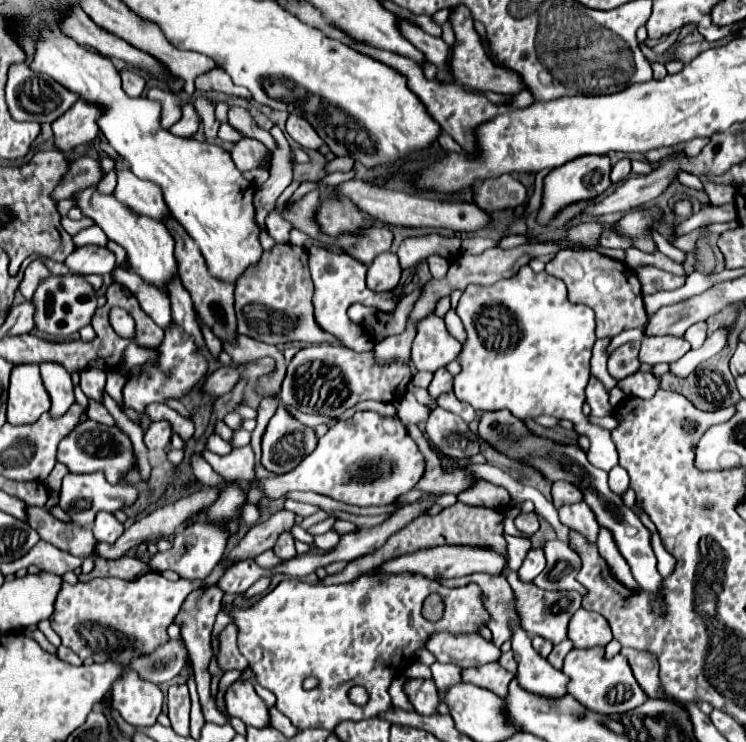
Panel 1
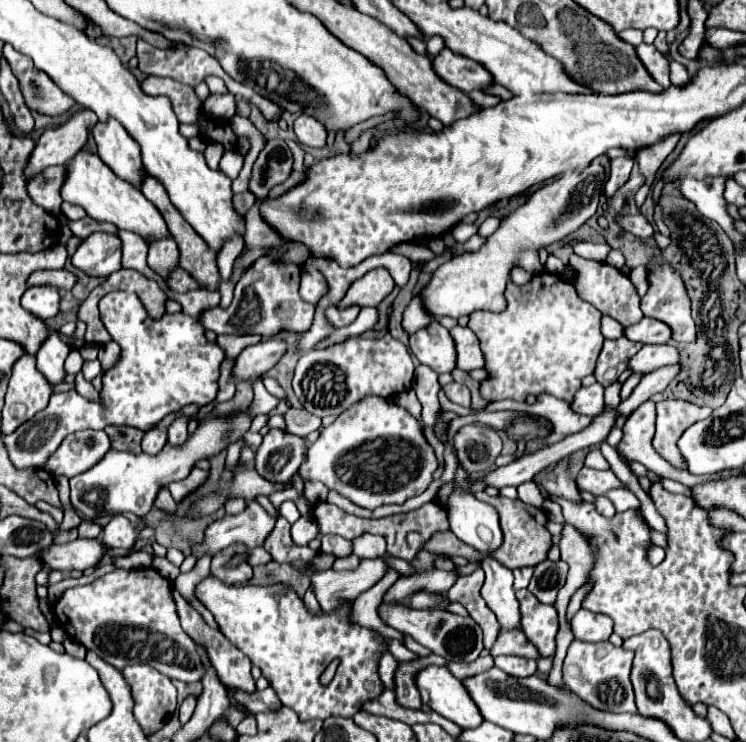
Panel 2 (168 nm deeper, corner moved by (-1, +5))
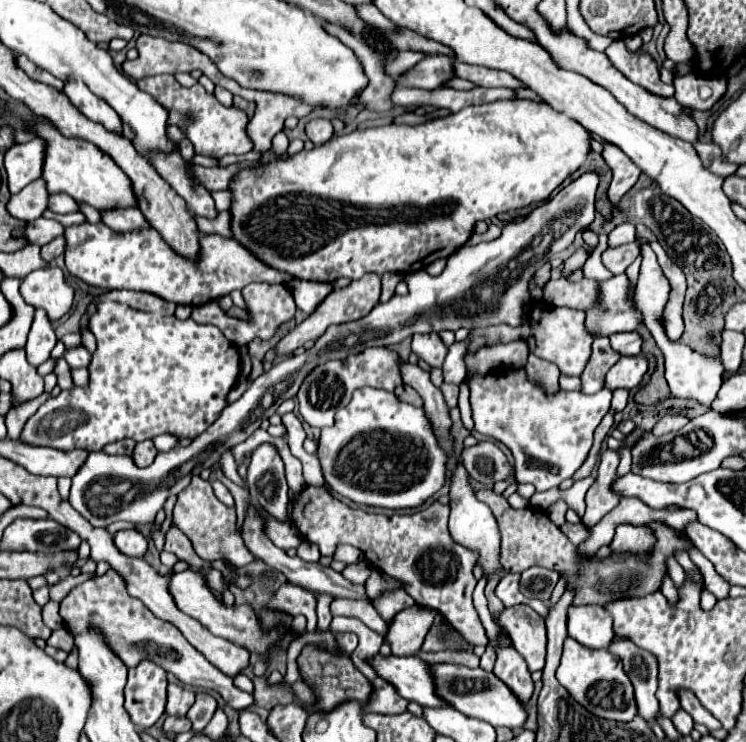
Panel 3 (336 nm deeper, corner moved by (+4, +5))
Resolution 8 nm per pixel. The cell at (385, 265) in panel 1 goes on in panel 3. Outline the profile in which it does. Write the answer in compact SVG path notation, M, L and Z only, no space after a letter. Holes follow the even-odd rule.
M362 276L360 280L352 280L346 288L340 290L332 290L324 302L314 310L314 314L310 314L302 324L298 324L292 332L288 332L284 338L280 338L280 342L274 346L276 358L284 358L290 356L296 348L300 348L304 342L312 340L312 338L320 338L324 334L324 330L332 324L344 324L344 322L352 322L352 320L360 320L362 316L366 316L380 300L380 276Z

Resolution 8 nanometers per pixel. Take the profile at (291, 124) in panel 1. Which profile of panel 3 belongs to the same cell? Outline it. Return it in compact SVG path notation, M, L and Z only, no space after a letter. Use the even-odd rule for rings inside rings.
M310 120L306 124L306 136L308 140L314 142L314 146L320 146L324 142L328 142L332 138L334 130L332 130L332 124L328 120Z

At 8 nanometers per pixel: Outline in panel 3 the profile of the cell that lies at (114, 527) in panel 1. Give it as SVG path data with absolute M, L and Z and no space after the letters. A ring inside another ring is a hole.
M136 528L118 530L114 534L114 544L122 554L132 558L142 558L146 552L146 538Z

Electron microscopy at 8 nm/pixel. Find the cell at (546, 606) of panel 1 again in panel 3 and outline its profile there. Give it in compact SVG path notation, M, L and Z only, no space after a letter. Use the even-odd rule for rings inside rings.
M516 604L514 608L504 608L500 614L500 624L512 632L514 648L520 652L530 672L542 670L546 658L544 618L528 604Z

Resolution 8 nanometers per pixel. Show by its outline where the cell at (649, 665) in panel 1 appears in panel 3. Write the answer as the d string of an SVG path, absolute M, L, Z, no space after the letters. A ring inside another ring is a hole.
M616 640L608 646L612 654L616 654L622 664L624 672L628 674L632 686L634 686L634 696L638 704L638 716L642 716L646 722L656 722L660 718L658 712L658 660L654 654L640 650L636 644L630 640Z

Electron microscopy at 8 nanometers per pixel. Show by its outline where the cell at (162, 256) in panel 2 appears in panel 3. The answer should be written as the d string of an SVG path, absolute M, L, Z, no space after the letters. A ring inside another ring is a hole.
M128 208L128 210L108 210L108 212L102 212L102 222L108 224L112 230L122 230L122 232L150 230L150 228L152 228L138 208Z

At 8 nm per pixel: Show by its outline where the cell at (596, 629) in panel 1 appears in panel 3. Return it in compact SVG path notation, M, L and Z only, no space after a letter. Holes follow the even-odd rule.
M572 606L568 610L568 636L588 648L608 648L614 638L612 618L602 606Z

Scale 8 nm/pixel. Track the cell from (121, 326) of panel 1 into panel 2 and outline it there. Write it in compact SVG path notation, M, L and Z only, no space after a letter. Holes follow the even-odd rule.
M111 292L99 302L99 312L101 312L101 322L111 334L111 340L121 346L119 360L113 368L103 372L103 388L101 388L101 398L97 402L87 400L77 394L77 390L69 390L63 394L53 394L49 400L49 406L41 410L39 422L37 416L21 424L13 434L5 436L5 446L9 450L11 462L17 468L39 468L43 466L43 460L55 452L61 442L79 430L103 430L107 426L131 426L139 428L143 432L153 430L165 416L179 412L187 404L197 404L205 406L215 400L219 392L219 366L225 360L225 350L217 342L209 342L205 336L205 328L199 324L197 318L189 314L163 314L159 320L151 318L141 304L141 300L131 294L131 292Z

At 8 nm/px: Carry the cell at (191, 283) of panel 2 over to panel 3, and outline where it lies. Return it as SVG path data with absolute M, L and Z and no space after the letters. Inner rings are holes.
M78 224L64 230L66 236L66 268L72 276L80 278L90 286L104 290L112 288L132 288L142 292L152 292L174 304L198 306L214 298L226 296L232 290L242 290L250 282L268 282L268 284L288 284L292 276L286 272L274 272L266 268L258 256L246 252L242 244L234 238L224 236L202 236L200 234L200 260L192 264L178 256L156 230L140 232L114 232L106 224Z

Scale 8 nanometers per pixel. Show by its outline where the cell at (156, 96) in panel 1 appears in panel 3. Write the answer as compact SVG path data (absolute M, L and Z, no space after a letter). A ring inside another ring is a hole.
M158 74L158 76L142 78L136 84L140 90L152 94L168 110L170 124L180 126L180 130L186 134L186 138L194 144L196 154L222 158L226 154L240 156L240 154L246 154L252 150L252 142L246 136L246 124L248 124L246 112L236 108L236 106L232 106L232 108L222 106L200 84L192 86L192 88L184 88L170 74Z

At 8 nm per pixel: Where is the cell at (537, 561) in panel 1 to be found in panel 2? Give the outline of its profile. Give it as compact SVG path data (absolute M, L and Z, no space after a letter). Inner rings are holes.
M517 568L517 570L513 570L513 574L515 574L513 588L521 590L521 588L527 588L527 584L529 584L529 580L533 576L533 568Z

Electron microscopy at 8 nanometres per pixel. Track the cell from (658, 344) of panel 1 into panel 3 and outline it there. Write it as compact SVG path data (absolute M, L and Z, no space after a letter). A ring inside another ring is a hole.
M644 354L638 356L622 356L606 374L606 386L616 388L636 388L642 382L642 376L648 372L648 358Z

